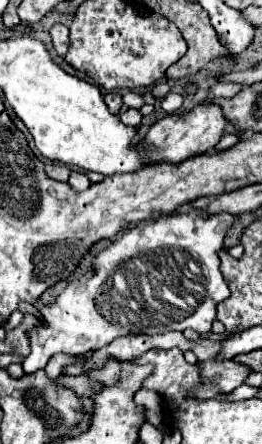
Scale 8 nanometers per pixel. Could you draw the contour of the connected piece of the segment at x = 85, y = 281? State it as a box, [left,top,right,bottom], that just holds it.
[23,209,237,373]

